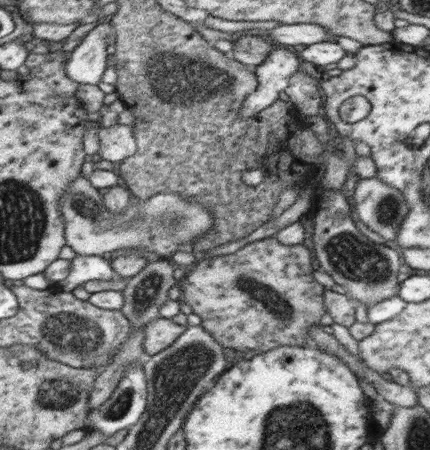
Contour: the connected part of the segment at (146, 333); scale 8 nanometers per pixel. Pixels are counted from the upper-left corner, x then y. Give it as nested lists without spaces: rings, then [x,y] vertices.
[[[160,318],[156,324],[148,324],[143,330],[143,342],[141,342],[144,353],[153,356],[168,348],[187,330],[186,326],[174,324],[171,319]]]

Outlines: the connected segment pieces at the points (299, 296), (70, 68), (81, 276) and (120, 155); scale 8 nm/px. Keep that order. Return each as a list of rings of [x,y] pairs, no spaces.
[[[272,236],[267,240],[250,242],[234,253],[204,258],[183,267],[187,277],[180,300],[191,306],[192,312],[201,319],[203,330],[224,348],[258,348],[264,353],[280,346],[306,347],[312,340],[313,325],[320,324],[321,317],[327,312],[324,306],[326,288],[314,278],[315,267],[313,256],[304,244],[280,244]]]
[[[98,23],[74,48],[66,65],[66,75],[78,84],[95,84],[102,80],[109,55],[106,52],[108,36],[114,34],[111,23]]]
[[[76,256],[71,260],[71,271],[58,284],[63,291],[72,291],[80,284],[94,280],[114,280],[119,277],[117,272],[102,256]]]
[[[116,124],[110,128],[100,128],[99,155],[104,160],[119,165],[125,158],[138,151],[138,142],[135,140],[134,128]]]

